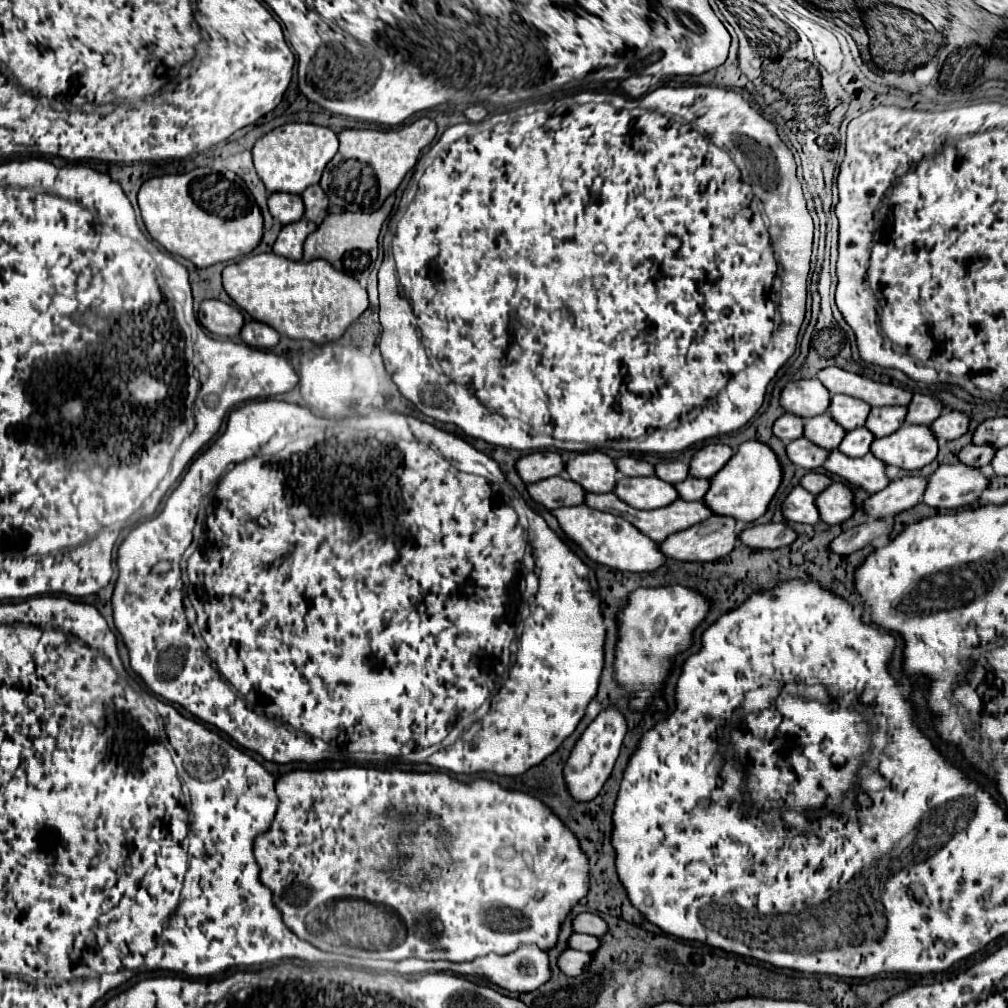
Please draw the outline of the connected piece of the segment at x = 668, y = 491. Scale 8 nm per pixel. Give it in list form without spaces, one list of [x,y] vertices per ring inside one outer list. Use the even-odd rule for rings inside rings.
[[[618,477],[614,493],[634,509],[658,509],[678,499],[676,489],[658,477]]]

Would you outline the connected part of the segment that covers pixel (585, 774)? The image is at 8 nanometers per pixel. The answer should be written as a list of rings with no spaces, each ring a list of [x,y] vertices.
[[[614,707],[602,711],[588,725],[588,729],[582,733],[576,747],[572,749],[570,759],[566,761],[566,769],[564,769],[566,783],[568,783],[568,789],[570,789],[574,799],[590,801],[590,799],[594,799],[598,795],[598,791],[602,789],[604,781],[608,779],[608,775],[610,775],[610,771],[614,767],[614,761],[616,761],[616,757],[620,753],[620,745],[622,745],[624,735],[626,735],[626,719]]]

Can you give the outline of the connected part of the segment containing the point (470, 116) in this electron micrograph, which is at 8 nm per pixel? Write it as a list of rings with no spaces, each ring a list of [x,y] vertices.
[[[472,105],[472,107],[466,107],[466,109],[464,109],[464,117],[466,117],[468,121],[474,121],[474,123],[482,121],[486,115],[488,115],[488,111],[486,111],[482,105]]]

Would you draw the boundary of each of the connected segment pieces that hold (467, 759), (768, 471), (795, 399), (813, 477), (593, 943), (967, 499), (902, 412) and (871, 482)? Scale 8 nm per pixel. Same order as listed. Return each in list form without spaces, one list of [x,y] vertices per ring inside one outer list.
[[[528,513],[528,537],[532,541],[532,555],[536,559],[534,573],[538,575],[538,593],[530,599],[530,617],[524,621],[524,633],[518,639],[518,653],[510,667],[510,677],[492,697],[490,709],[482,721],[482,729],[472,741],[458,739],[450,747],[430,755],[430,765],[450,769],[452,773],[490,771],[498,775],[522,775],[542,759],[552,755],[560,743],[576,729],[590,699],[598,691],[598,681],[604,665],[604,637],[606,625],[598,599],[598,585],[594,571],[580,561],[576,553],[546,525],[540,515]]]
[[[746,441],[738,447],[734,457],[730,457],[726,467],[722,467],[710,479],[710,489],[706,491],[706,497],[702,497],[702,501],[710,505],[710,511],[714,515],[726,515],[734,517],[736,521],[752,523],[766,513],[768,503],[774,497],[780,481],[782,481],[782,469],[774,451],[760,441]]]
[[[800,379],[786,383],[780,393],[780,405],[802,419],[822,415],[828,411],[830,393],[828,389],[816,379]]]
[[[810,471],[810,473],[806,473],[806,475],[800,479],[800,485],[802,485],[806,491],[810,491],[812,495],[818,495],[818,493],[822,493],[822,491],[830,485],[830,479],[828,479],[828,475],[824,475],[824,473]]]
[[[574,933],[570,937],[570,947],[578,949],[578,951],[586,951],[586,953],[594,953],[600,947],[600,939],[592,937],[592,935],[584,935],[584,933]]]
[[[940,465],[926,483],[924,503],[934,509],[958,509],[974,503],[988,487],[988,479],[968,465]]]
[[[874,407],[866,419],[866,429],[874,437],[886,437],[902,427],[906,417],[906,407]]]
[[[834,449],[822,463],[822,469],[826,473],[842,477],[848,485],[860,487],[866,493],[878,493],[888,485],[888,477],[884,475],[886,465],[872,453],[866,453],[860,459],[850,459]]]

